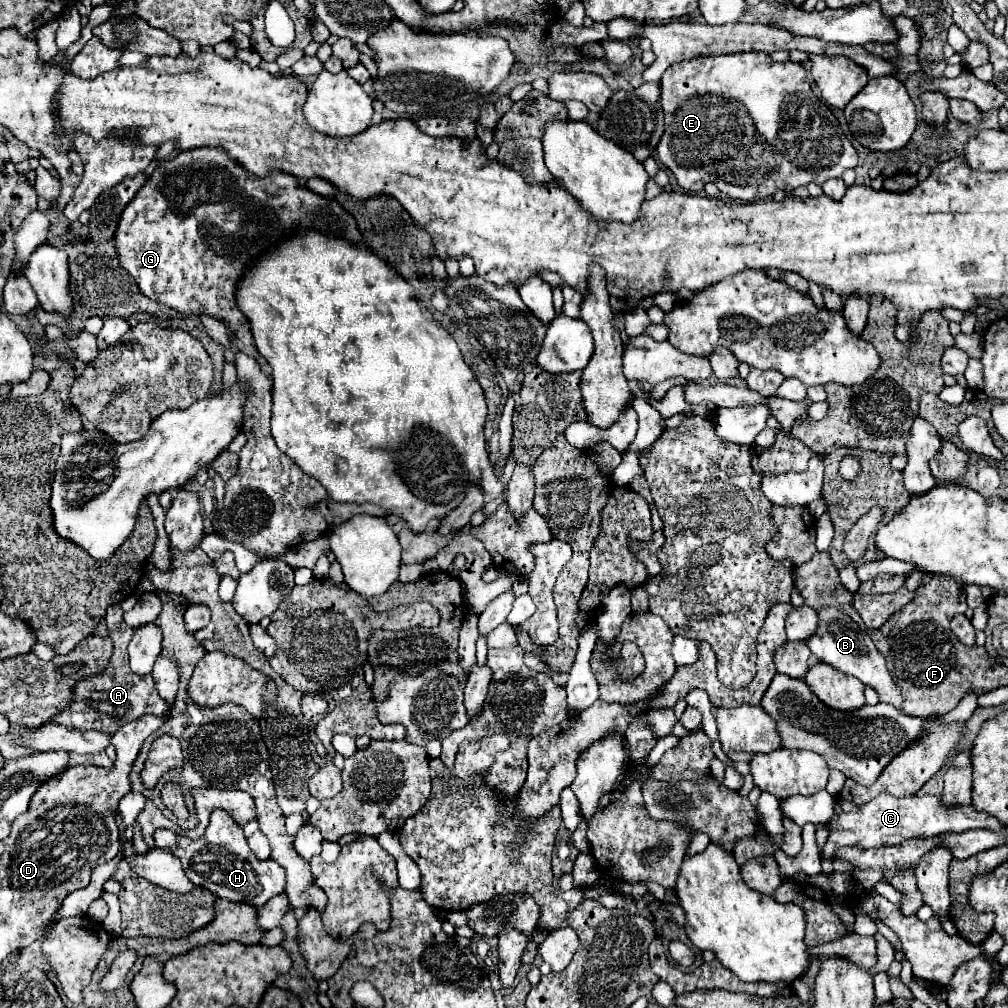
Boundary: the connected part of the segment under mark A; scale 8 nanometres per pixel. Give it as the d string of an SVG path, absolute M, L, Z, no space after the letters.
M118 604L107 608L105 621L109 637L114 642L112 660L110 660L108 668L104 668L104 672L100 672L100 676L88 676L88 680L82 680L80 684L76 684L70 706L62 714L58 714L54 718L54 722L78 728L78 730L98 730L98 732L112 736L118 732L118 728L122 724L132 722L144 714L154 714L158 718L164 718L168 714L170 706L156 692L152 676L150 674L138 676L138 674L130 672L126 646L128 646L128 640L132 638L134 630L132 630L132 626L128 628L128 624L123 620L123 614L124 611Z

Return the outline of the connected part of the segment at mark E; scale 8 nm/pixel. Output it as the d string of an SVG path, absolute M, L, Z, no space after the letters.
M738 52L738 54L724 54L724 56L696 56L678 64L672 64L662 80L660 80L660 90L662 90L662 112L664 112L664 120L666 120L666 128L664 134L656 146L656 156L658 162L662 162L668 170L672 170L672 174L676 176L678 184L686 190L686 192L702 192L704 186L708 182L714 182L720 192L728 194L732 200L740 200L740 202L748 202L748 200L762 200L762 198L770 198L774 194L776 188L798 188L798 186L806 186L808 182L816 182L816 184L824 184L830 178L840 178L844 170L854 168L858 164L858 154L854 150L854 146L848 142L848 138L844 136L836 116L832 114L832 110L814 96L810 82L806 78L806 70L800 62L776 62L772 60L772 56L768 52Z

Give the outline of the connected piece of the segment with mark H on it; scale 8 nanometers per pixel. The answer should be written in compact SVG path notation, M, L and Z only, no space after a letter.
M222 808L212 812L206 834L200 836L198 840L184 838L172 830L156 830L154 842L156 842L156 848L164 848L180 858L186 876L196 886L208 890L210 894L216 894L218 898L260 908L272 896L284 892L284 884L286 884L284 870L272 858L258 860L256 856L252 856L252 850L246 844L242 828Z

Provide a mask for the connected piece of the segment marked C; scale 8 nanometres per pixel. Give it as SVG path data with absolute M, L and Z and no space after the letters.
M888 792L878 794L868 804L854 804L848 800L838 800L834 808L834 816L828 822L830 834L822 848L822 860L834 860L834 852L842 846L858 846L858 848L878 848L878 846L898 846L912 838L934 838L946 832L966 832L974 828L1002 828L1002 824L986 812L978 812L976 808L944 808L940 798L936 796L904 796L896 798Z

